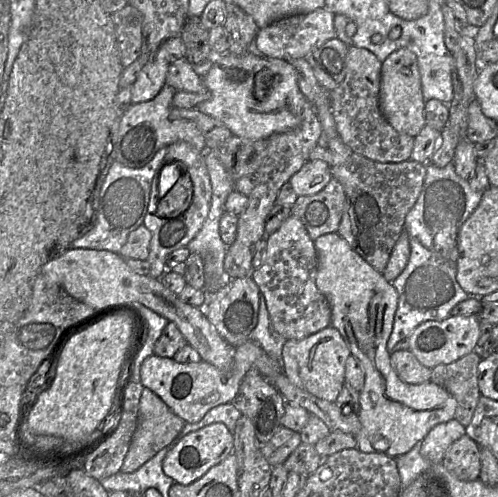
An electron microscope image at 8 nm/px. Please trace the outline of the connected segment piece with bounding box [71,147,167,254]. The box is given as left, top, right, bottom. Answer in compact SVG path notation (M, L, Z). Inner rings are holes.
M167 147L159 149L154 158L140 168L131 168L117 160L114 161L101 189L95 225L84 236L75 240L71 248L108 250L119 254L129 234L143 224L148 211L152 181L166 164L166 154Z

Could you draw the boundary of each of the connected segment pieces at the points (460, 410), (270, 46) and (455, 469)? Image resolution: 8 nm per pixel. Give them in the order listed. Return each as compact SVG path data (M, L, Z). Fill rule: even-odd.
M472 352L452 363L432 368L431 381L456 399L454 419L464 427L471 423L481 396L478 385L478 365L481 359L478 353Z
M326 8L307 14L297 14L278 19L266 27L260 28L254 38L262 55L280 59L305 58L312 50L326 41L336 38L334 28L335 14Z
M464 434L446 450L442 465L460 480L477 480L481 471L480 449L476 441Z

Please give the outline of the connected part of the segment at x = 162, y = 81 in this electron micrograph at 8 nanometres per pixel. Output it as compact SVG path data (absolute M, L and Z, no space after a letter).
M158 49L142 68L132 85L131 104L147 102L155 98L167 84L169 63Z

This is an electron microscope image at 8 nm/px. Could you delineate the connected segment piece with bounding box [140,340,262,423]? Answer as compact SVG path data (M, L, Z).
M253 340L246 341L235 348L230 371L222 371L204 361L179 363L173 358L152 354L142 363L140 382L156 393L186 423L196 423L212 408L225 403L234 403L244 377L254 367L254 362L261 353L260 345Z

